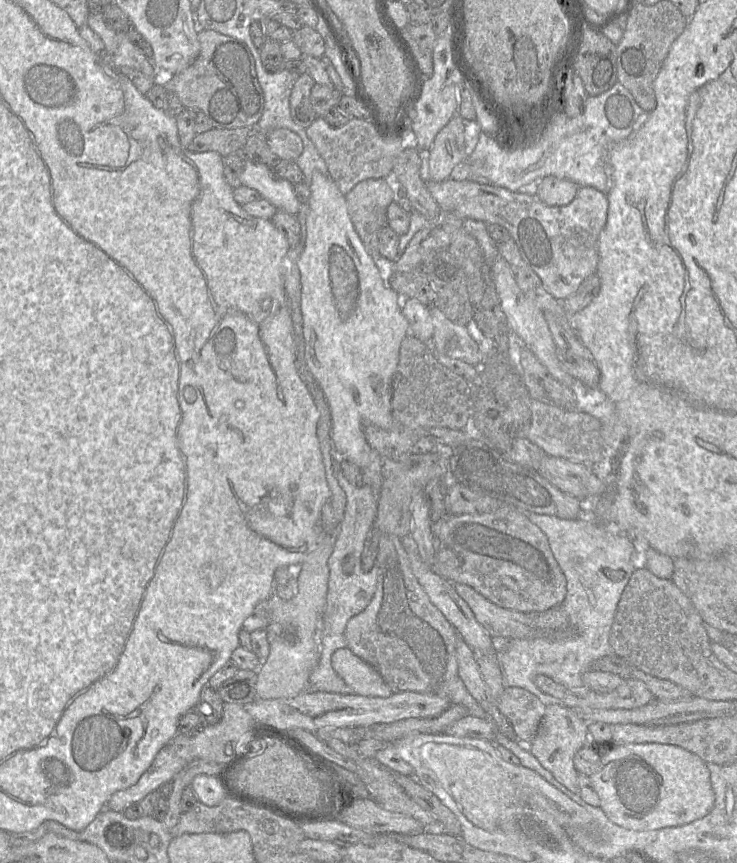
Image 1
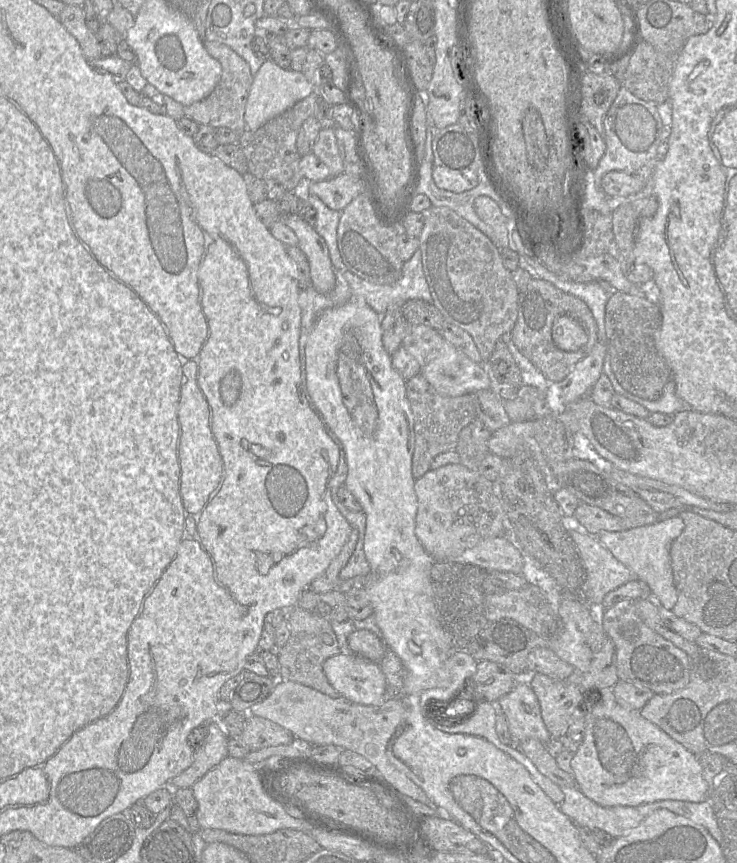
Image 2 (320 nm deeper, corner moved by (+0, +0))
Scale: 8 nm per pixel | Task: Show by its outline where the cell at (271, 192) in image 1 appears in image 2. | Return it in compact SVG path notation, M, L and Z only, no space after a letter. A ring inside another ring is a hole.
M281 216L279 221L293 230L298 238L297 246L309 263L311 286L320 293L331 292L335 287L335 269L325 240L301 216Z

